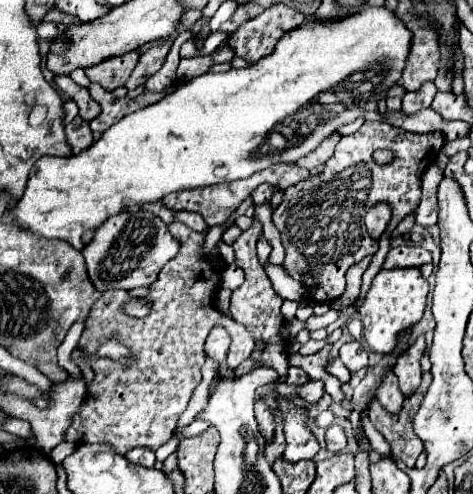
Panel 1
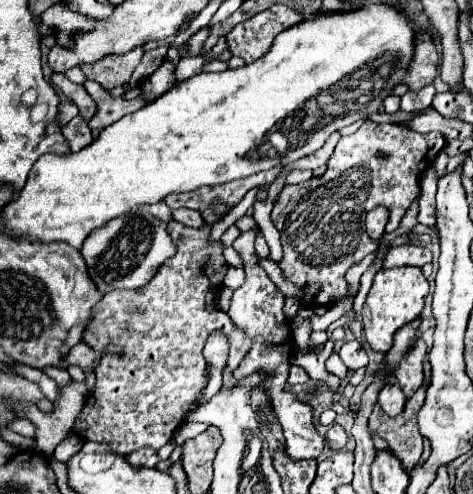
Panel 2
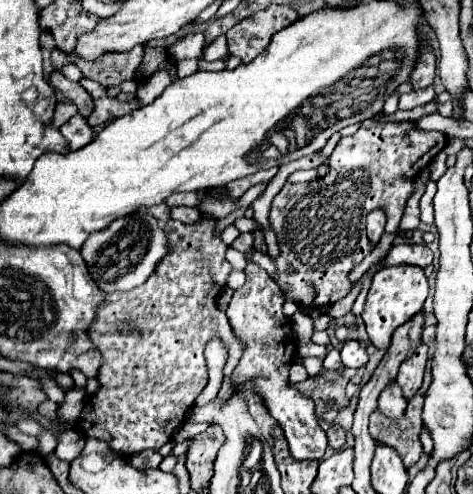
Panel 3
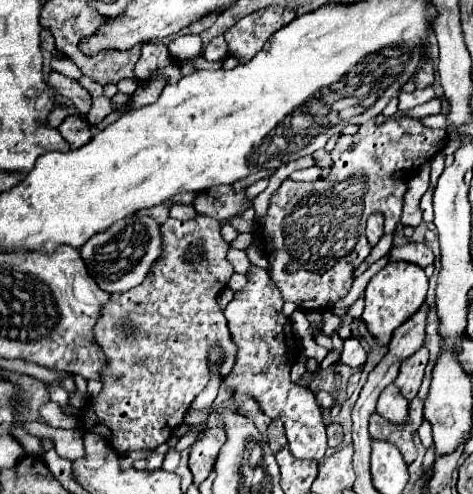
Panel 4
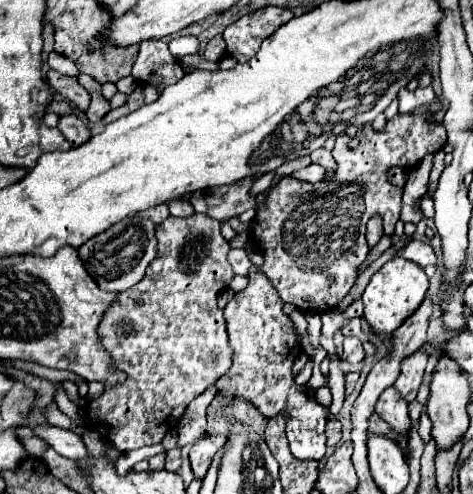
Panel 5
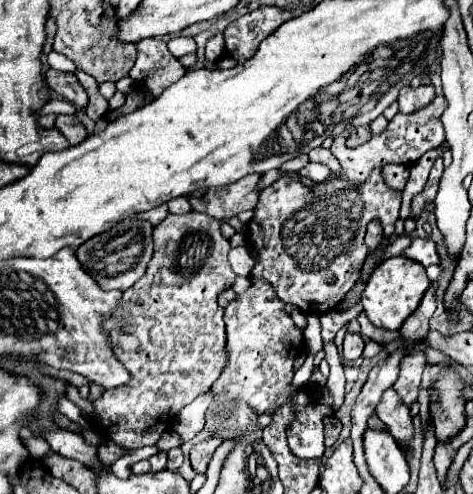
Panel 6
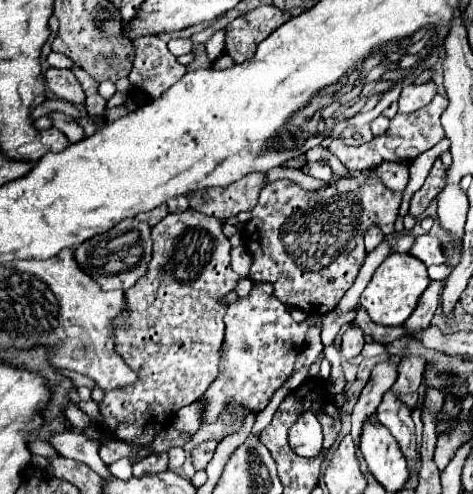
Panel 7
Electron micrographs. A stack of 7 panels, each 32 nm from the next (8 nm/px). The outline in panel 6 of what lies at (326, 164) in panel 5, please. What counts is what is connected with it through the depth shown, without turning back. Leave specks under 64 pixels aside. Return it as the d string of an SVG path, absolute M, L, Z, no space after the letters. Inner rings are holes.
M318 147L314 150L311 150L308 153L309 161L310 162L317 162L327 166L334 175L338 175L340 172L340 163L338 160L333 156L329 149Z

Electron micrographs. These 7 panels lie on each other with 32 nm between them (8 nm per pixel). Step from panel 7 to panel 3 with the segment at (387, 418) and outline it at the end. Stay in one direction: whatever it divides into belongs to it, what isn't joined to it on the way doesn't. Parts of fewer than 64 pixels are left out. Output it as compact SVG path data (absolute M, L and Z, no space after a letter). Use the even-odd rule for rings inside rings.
M392 380L380 394L378 398L378 408L380 412L384 412L390 418L396 416L404 416L404 408L406 408L406 398L402 396L400 386L396 384L396 380Z

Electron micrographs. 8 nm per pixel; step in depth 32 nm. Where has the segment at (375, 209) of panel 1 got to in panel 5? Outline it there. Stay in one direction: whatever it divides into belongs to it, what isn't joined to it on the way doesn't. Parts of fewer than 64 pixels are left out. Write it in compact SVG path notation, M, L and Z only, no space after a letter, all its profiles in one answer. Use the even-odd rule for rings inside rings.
M372 216L368 220L368 230L366 230L366 240L368 240L368 246L376 246L378 240L382 238L382 218L380 216Z

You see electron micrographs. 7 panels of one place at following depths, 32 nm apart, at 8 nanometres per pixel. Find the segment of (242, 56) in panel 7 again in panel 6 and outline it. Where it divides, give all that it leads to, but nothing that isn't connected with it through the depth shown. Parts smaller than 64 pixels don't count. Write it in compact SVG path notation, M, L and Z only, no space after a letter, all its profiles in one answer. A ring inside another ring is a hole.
M264 6L250 14L240 16L224 30L226 52L238 62L252 58L260 42L290 18L292 14L288 10L276 6Z

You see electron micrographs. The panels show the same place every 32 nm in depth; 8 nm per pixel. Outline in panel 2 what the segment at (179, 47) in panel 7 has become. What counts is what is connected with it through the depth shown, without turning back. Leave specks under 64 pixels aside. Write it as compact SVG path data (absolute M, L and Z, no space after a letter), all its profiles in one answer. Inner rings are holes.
M202 28L198 34L194 34L186 44L190 44L190 48L192 48L192 54L188 54L188 56L196 56L196 54L200 54L200 50L202 50L202 44L204 44L204 40L208 38L208 30L206 28Z

